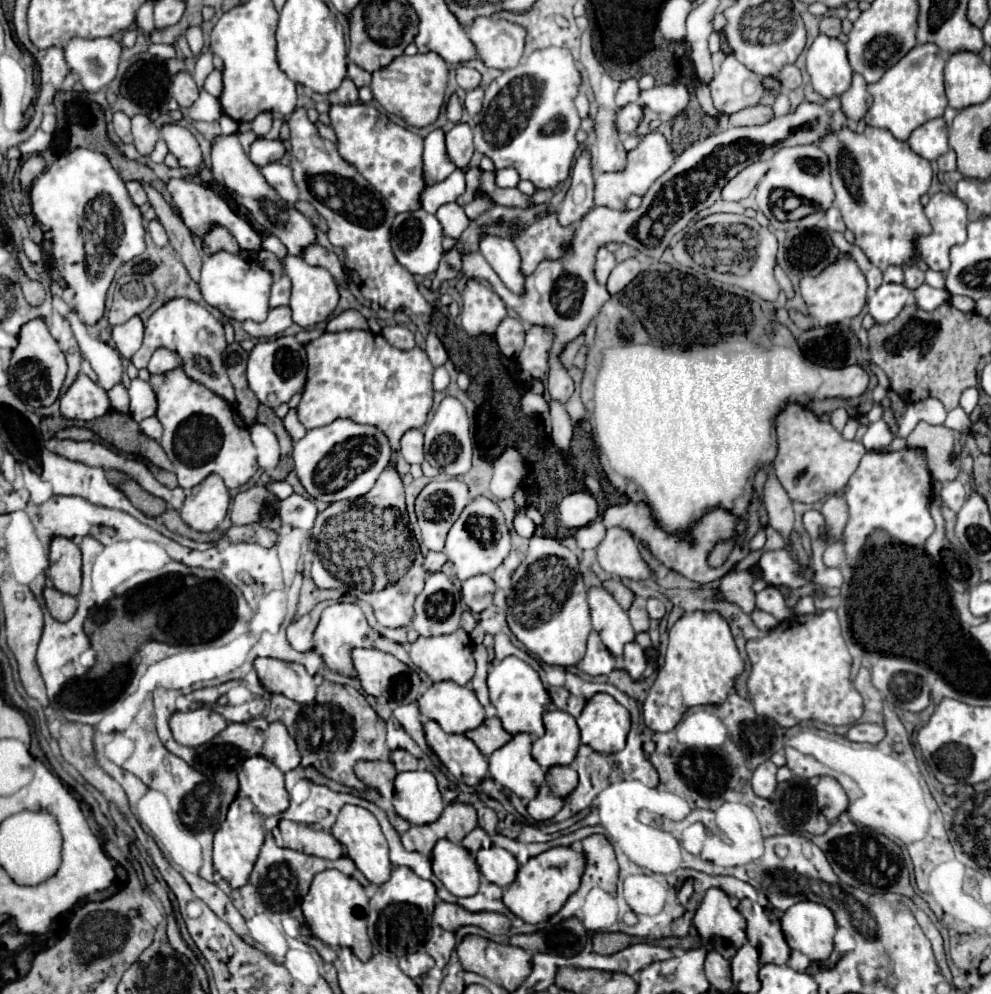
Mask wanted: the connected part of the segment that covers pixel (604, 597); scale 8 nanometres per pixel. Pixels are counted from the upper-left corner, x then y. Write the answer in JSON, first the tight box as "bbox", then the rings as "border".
{"bbox":[588,588,634,656],"border":[[[588,588],[588,604],[592,608],[592,624],[600,634],[600,640],[614,656],[622,656],[626,642],[634,642],[634,632],[628,620],[628,612],[620,608],[614,596],[602,588]]]}

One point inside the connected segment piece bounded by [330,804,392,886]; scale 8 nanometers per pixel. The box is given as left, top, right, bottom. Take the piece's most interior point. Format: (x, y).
(357, 830)

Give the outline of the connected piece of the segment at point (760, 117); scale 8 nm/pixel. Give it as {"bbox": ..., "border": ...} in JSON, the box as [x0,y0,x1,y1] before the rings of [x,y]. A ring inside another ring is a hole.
{"bbox":[730,106,774,126],"border":[[[750,106],[736,114],[730,114],[730,124],[732,126],[756,126],[756,124],[766,124],[772,118],[774,118],[774,110],[770,106]]]}

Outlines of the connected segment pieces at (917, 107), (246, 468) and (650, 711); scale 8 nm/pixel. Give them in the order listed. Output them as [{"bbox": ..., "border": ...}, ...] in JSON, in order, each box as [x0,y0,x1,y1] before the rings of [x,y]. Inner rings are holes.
[{"bbox":[864,44,946,140],"border":[[[936,44],[914,46],[876,84],[868,84],[868,92],[872,94],[874,104],[864,116],[866,124],[890,130],[898,140],[908,140],[912,130],[916,130],[928,120],[940,118],[946,108],[944,64],[944,54],[940,52],[940,48],[936,48]]]},{"bbox":[150,368,256,488],"border":[[[178,368],[162,376],[150,376],[150,386],[158,398],[156,416],[164,426],[160,444],[174,464],[180,488],[192,488],[210,474],[218,474],[228,488],[240,488],[256,474],[256,446],[250,440],[248,426],[226,400],[190,380]]]},{"bbox":[642,612,744,732],"border":[[[718,612],[684,614],[668,634],[666,662],[642,706],[644,722],[654,732],[670,732],[692,706],[724,702],[734,680],[744,670],[744,660],[738,654],[730,626]]]}]

